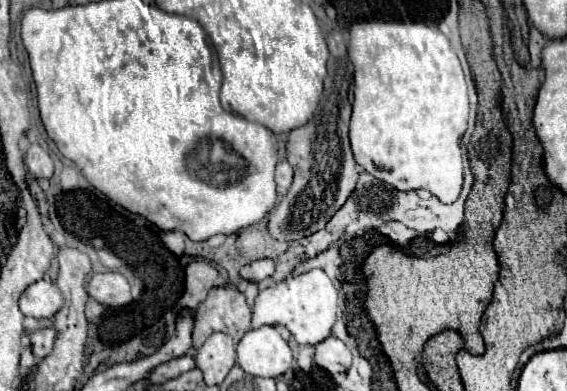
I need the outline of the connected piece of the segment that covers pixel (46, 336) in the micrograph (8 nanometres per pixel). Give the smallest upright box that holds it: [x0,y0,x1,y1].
[31,327,59,359]

